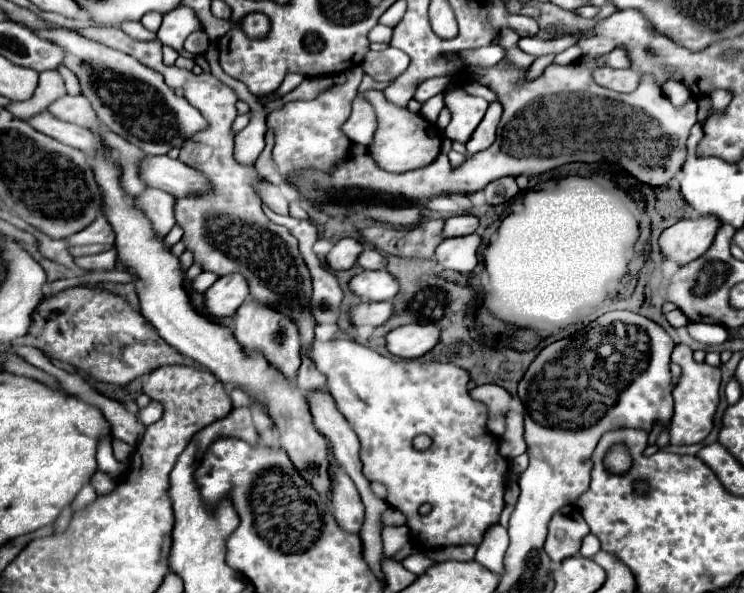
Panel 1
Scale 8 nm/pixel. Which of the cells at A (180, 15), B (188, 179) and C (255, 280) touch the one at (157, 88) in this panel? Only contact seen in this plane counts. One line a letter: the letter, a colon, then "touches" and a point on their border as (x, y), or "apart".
A: apart
B: touches (156, 154)
C: touches (127, 54)

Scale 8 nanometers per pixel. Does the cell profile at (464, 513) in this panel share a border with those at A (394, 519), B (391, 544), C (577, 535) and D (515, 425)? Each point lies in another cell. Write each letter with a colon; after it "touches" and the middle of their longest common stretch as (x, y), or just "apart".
A: touches (401, 512)
B: touches (408, 531)
C: apart
D: touches (501, 451)

